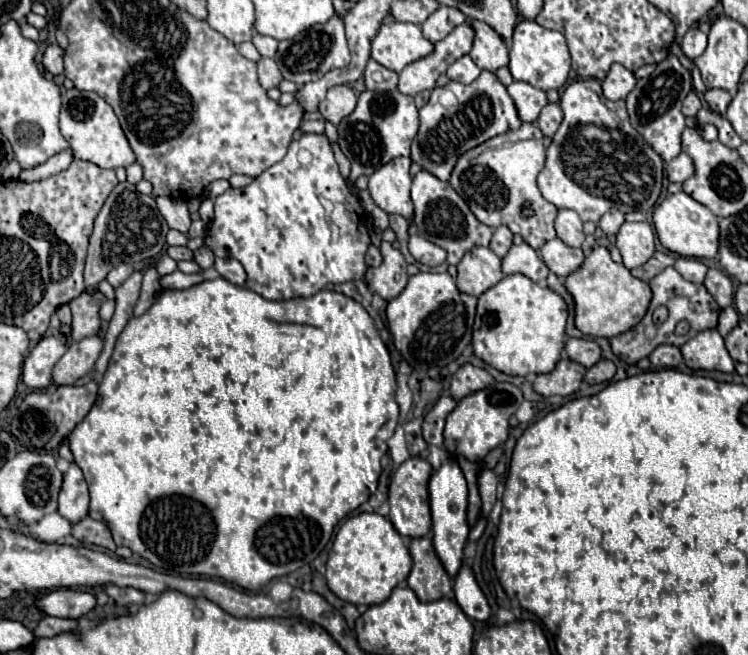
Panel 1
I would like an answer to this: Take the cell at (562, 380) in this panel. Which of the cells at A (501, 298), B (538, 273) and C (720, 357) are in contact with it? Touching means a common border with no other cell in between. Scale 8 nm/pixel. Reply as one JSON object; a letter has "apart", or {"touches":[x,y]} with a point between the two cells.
{"A":{"touches":[549,371]},"B":"apart","C":"apart"}

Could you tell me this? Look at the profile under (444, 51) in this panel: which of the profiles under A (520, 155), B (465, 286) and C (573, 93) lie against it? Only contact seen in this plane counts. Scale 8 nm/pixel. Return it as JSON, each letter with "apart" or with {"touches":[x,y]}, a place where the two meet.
{"A":"apart","B":"apart","C":"apart"}

